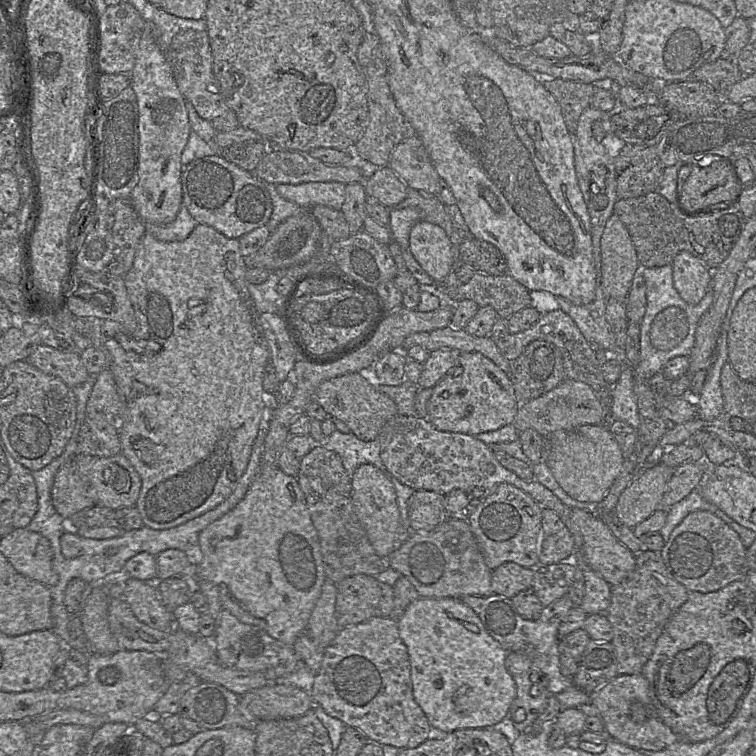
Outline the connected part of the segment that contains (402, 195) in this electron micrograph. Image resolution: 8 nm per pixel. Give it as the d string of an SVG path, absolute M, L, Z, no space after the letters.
M389 166L379 167L363 182L367 196L376 199L387 208L401 203L407 196L407 185Z

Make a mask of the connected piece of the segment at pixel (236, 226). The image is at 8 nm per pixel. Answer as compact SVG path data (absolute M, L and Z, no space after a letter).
M214 154L183 165L181 173L183 205L198 224L213 227L227 238L239 239L265 226L272 213L272 201L266 184L246 171Z

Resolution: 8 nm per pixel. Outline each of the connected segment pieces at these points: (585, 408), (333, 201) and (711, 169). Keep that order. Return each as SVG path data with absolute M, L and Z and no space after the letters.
M564 379L557 387L542 396L522 402L514 419L518 432L534 429L547 442L549 434L559 430L573 430L581 425L607 425L607 411L593 389L584 382Z
M336 181L305 182L301 184L277 184L276 190L284 199L302 209L324 205L340 210L345 199L346 184Z
M719 160L704 167L694 167L679 194L678 205L683 212L712 208L734 201L739 185L729 165Z

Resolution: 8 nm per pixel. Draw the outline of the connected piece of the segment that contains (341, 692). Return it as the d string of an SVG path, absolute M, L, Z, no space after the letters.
M375 616L365 622L354 626L341 628L333 641L324 649L321 666L314 675L311 697L315 706L320 706L330 716L342 721L347 727L354 727L364 733L369 742L377 743L381 746L390 745L399 750L416 748L433 735L433 729L413 695L413 685L410 676L410 661L406 645L402 641L397 619L392 617Z

